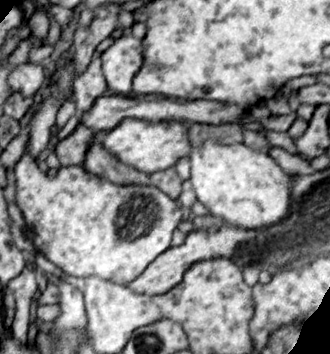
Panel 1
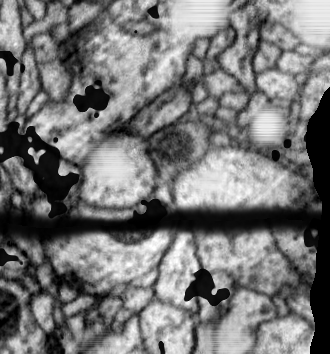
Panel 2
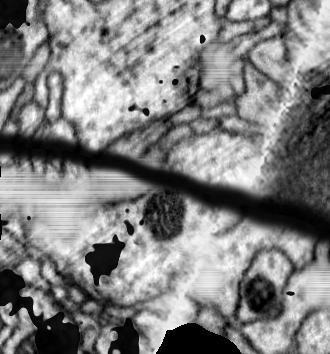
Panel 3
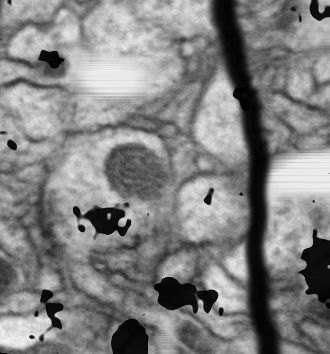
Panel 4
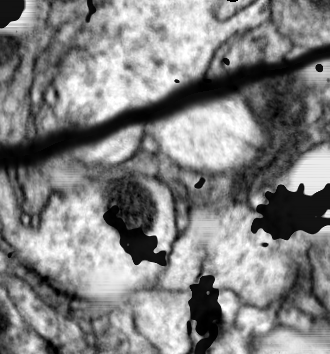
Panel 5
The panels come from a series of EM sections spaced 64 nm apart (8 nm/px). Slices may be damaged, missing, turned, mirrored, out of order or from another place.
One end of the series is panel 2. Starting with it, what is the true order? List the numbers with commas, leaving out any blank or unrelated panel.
2, 4, 5, 1, 3

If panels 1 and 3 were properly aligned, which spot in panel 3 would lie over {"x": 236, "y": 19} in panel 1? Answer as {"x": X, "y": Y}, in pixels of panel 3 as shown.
{"x": 126, "y": 27}

